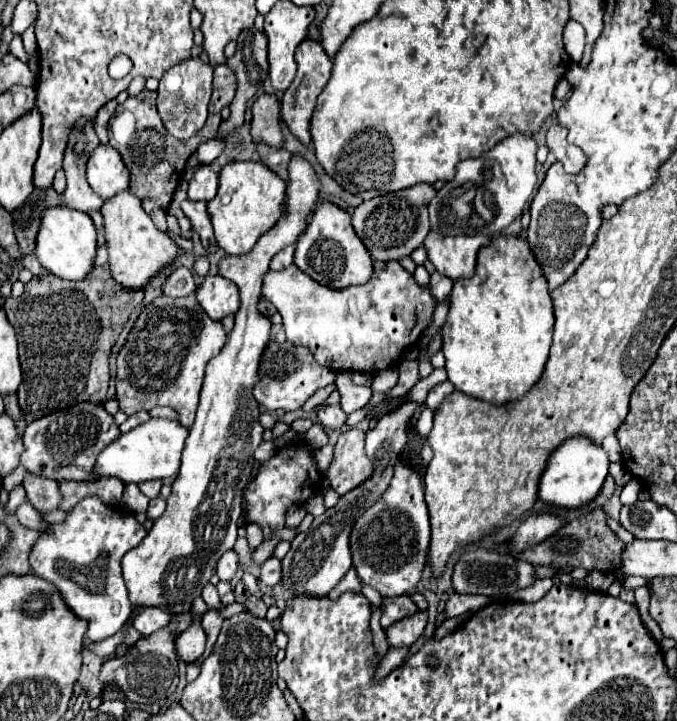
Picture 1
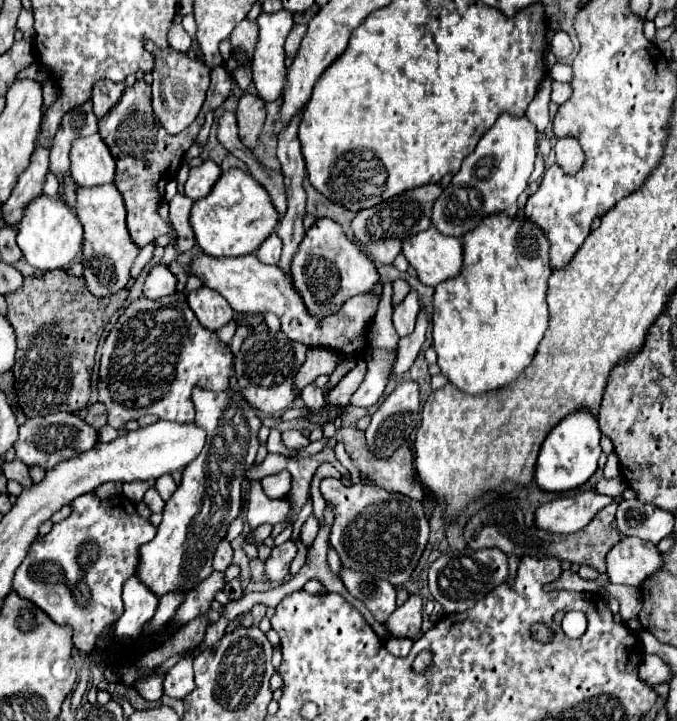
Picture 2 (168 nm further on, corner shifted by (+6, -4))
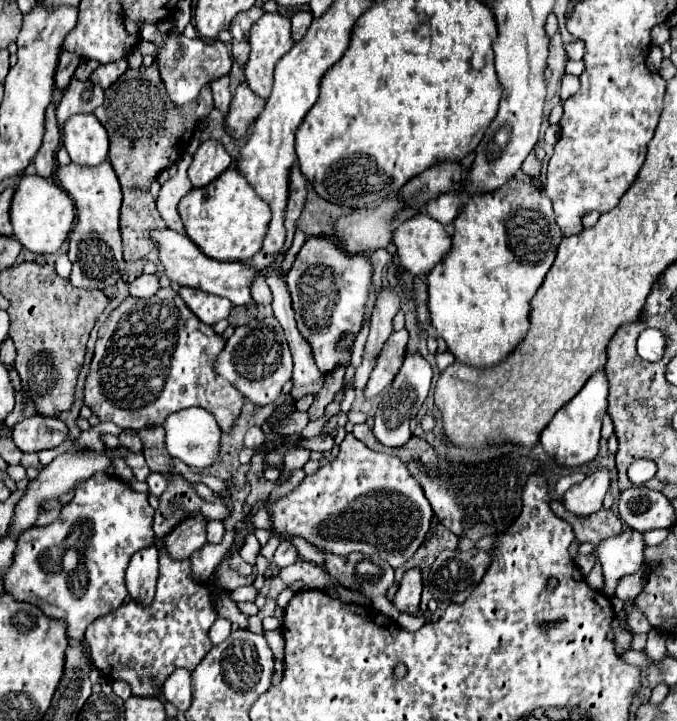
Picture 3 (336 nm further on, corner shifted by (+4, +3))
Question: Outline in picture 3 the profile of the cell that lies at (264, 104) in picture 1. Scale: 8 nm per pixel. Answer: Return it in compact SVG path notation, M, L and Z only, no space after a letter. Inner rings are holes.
M240 84L234 92L232 104L230 104L230 112L224 120L226 124L226 132L234 138L234 140L242 140L248 134L248 128L254 124L254 120L260 116L260 112L264 110L266 100L258 98L248 84Z

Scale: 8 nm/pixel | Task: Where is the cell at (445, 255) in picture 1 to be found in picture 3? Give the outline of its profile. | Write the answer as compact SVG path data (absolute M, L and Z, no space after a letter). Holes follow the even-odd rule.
M418 214L398 226L394 234L400 266L414 276L428 276L452 248L452 236L442 224L426 214Z

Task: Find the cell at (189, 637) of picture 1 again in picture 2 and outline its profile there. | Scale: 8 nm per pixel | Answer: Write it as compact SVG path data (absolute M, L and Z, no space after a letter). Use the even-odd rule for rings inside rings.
M180 659L164 677L164 693L172 699L184 701L188 693L194 691L194 675L192 675L192 659Z

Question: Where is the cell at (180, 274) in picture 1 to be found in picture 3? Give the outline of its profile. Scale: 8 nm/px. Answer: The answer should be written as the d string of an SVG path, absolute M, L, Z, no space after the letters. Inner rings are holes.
M142 274L130 284L130 294L134 298L150 298L160 290L160 280L156 274Z

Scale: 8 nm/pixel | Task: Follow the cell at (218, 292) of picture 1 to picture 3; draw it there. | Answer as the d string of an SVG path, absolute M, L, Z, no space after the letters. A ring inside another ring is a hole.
M182 286L178 290L178 294L184 298L184 302L188 304L188 308L204 322L204 324L216 324L218 320L228 318L232 304L230 300L222 298L222 296L214 296L214 294L206 294L202 290L196 288L186 288Z

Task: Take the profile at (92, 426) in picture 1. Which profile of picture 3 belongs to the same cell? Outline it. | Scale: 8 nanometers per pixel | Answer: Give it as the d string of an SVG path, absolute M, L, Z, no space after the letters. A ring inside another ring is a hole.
M30 416L22 422L18 422L12 430L14 444L22 452L40 452L48 448L60 446L64 440L68 440L68 426L56 416Z

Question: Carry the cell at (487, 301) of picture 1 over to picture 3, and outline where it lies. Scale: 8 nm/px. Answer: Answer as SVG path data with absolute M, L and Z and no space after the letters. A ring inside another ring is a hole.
M510 180L486 196L470 198L454 226L452 250L426 276L430 322L456 360L462 360L462 364L470 364L472 368L492 368L506 360L506 356L510 356L510 352L524 340L530 328L530 300L554 264L562 234L554 220L552 204L540 194L540 186L516 180Z

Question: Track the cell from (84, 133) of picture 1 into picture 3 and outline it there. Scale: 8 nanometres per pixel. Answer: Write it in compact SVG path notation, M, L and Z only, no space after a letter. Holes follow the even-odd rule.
M72 78L68 90L64 92L58 108L56 108L56 120L58 120L58 126L62 128L62 124L68 120L68 116L74 116L74 114L92 114L104 100L104 92L90 84L88 80L86 82L80 82L78 78Z

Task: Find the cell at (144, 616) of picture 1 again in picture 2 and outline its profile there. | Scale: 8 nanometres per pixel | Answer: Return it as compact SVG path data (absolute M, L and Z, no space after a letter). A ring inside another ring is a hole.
M132 575L122 589L124 613L114 627L114 637L118 641L132 641L140 633L140 627L150 621L158 607L158 597L152 595L136 575Z

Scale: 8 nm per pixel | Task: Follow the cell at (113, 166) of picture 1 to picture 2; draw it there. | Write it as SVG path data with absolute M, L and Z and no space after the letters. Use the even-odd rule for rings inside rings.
M98 133L72 141L70 173L76 185L82 187L94 187L114 181L114 159Z

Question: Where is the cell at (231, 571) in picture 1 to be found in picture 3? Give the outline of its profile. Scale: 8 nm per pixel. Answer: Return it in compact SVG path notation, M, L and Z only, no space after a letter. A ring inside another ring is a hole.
M210 520L208 522L208 542L220 544L224 534L226 534L226 528L224 528L224 524L220 520Z

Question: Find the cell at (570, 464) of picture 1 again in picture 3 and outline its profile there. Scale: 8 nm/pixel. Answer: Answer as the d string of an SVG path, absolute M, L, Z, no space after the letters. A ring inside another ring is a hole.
M596 372L584 388L568 402L564 404L552 418L552 422L542 430L540 444L546 450L546 454L558 464L566 468L582 466L596 458L600 450L600 428L602 418L606 414L606 398L608 398L608 380L604 372Z

